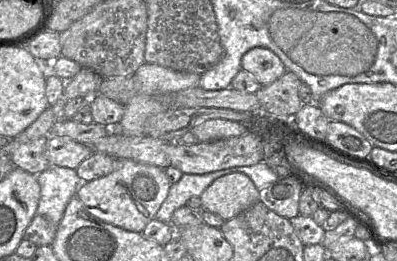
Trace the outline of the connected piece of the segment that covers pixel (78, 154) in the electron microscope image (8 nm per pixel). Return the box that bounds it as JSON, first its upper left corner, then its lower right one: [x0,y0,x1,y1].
[46,136,93,170]

